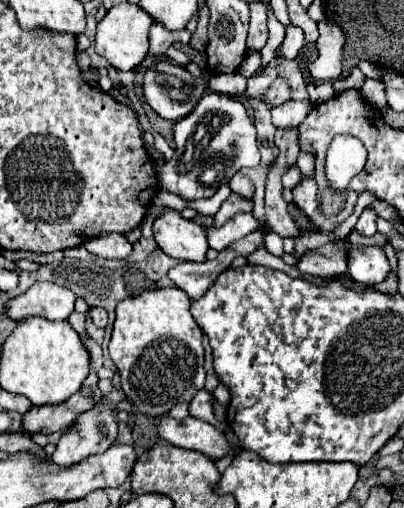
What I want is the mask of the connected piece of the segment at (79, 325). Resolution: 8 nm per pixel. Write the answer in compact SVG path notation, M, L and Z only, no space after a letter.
M71 313L69 315L69 319L67 319L69 323L71 323L71 327L79 333L79 337L81 337L81 341L83 341L83 345L85 345L85 349L87 349L87 331L85 331L85 315L81 315L81 313Z

